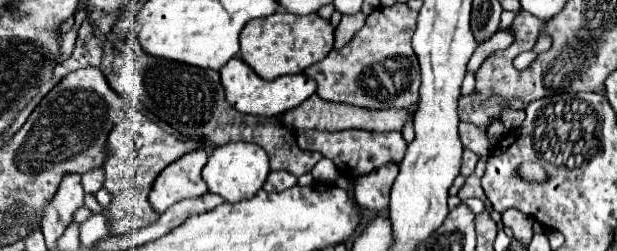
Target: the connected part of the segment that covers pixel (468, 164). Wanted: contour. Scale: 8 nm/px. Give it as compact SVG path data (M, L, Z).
M465 150L465 152L463 152L463 166L461 166L461 174L463 174L463 176L469 176L469 174L473 172L473 168L475 168L477 160L479 160L479 156L477 156L475 152Z

